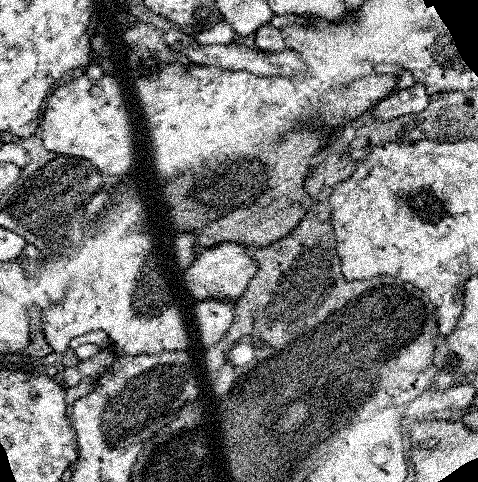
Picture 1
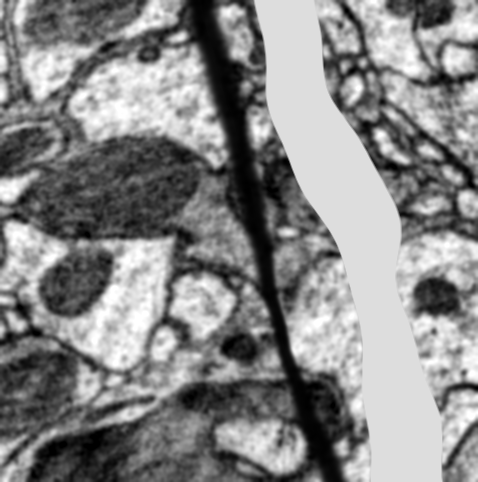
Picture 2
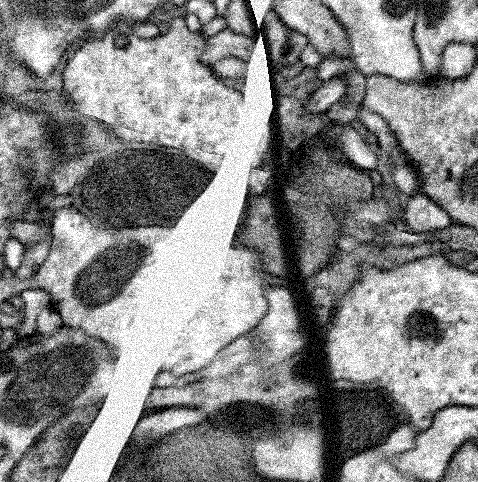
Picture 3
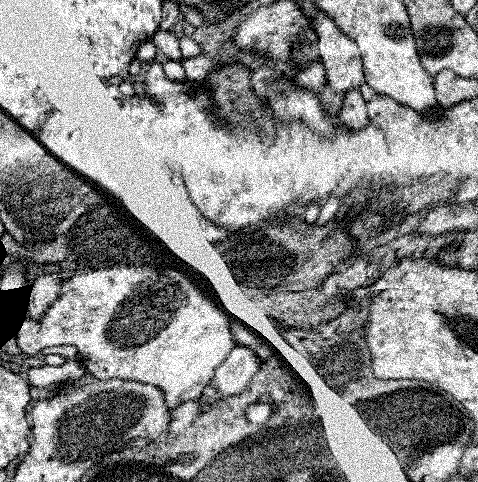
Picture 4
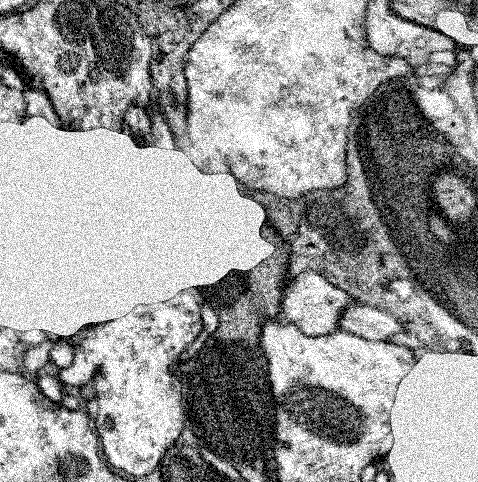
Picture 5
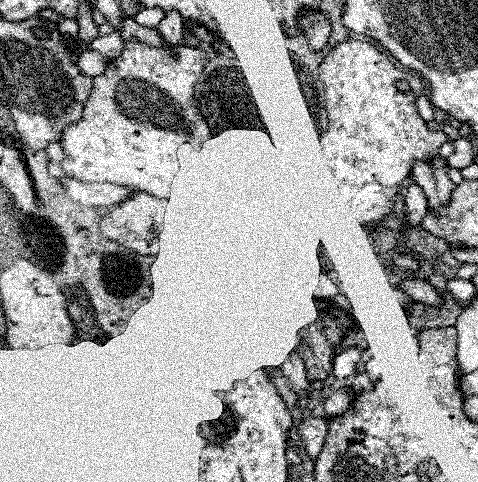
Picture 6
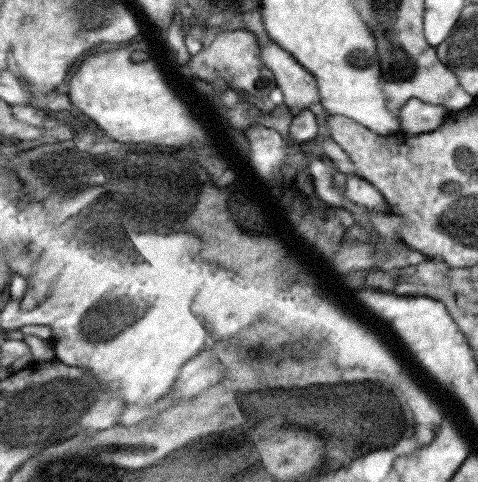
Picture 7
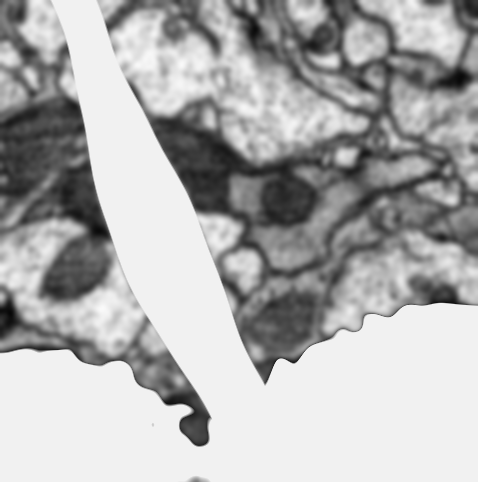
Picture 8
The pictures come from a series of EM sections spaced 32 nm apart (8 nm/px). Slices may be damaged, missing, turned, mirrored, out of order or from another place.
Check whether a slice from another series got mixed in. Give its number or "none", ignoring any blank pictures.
none

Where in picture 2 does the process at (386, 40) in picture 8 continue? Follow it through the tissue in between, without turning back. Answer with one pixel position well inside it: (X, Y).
(346, 38)

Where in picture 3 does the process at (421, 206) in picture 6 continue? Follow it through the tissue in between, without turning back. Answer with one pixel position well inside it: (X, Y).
(235, 69)

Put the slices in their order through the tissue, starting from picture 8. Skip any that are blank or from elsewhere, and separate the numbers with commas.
8, 1, 4, 5, 7, 2, 3, 6

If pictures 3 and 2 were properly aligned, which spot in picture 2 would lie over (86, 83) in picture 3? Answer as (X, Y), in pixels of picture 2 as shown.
(94, 104)

